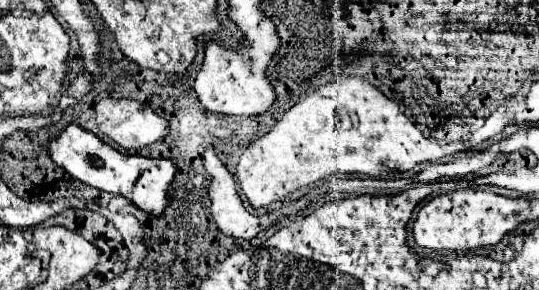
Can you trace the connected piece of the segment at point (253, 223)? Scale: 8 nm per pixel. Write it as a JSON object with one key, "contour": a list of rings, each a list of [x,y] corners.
{"contour":[[[207,149],[207,153],[205,153],[203,159],[205,159],[205,169],[207,169],[207,173],[211,175],[211,183],[209,183],[209,197],[211,197],[211,201],[213,201],[211,213],[213,213],[213,219],[215,219],[215,223],[217,223],[217,229],[219,229],[221,233],[229,235],[229,237],[251,241],[251,239],[257,237],[261,231],[273,227],[281,217],[293,215],[293,213],[297,213],[297,211],[303,211],[303,209],[307,209],[307,207],[313,203],[313,200],[315,200],[313,198],[316,196],[314,189],[311,193],[305,195],[303,199],[299,199],[299,201],[295,201],[295,203],[289,203],[289,205],[285,205],[283,209],[277,209],[277,211],[273,211],[273,213],[269,213],[269,215],[263,215],[263,217],[257,217],[257,215],[249,213],[249,211],[243,207],[243,203],[241,203],[241,199],[239,199],[239,195],[237,195],[237,191],[235,191],[235,181],[233,181],[233,177],[231,177],[231,173],[225,169],[225,165],[221,163],[221,159],[215,155],[215,151],[213,151],[213,149]]]}

